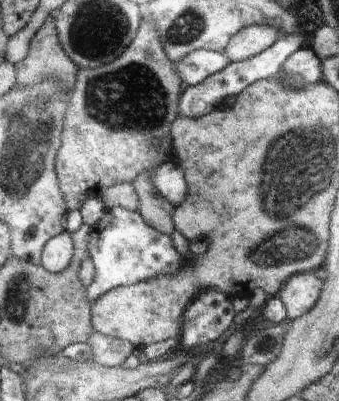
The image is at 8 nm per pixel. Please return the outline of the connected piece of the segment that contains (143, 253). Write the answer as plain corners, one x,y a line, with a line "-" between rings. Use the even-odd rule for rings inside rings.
123,207
106,210
101,220
91,227
89,236
89,254
95,267
94,279
86,287
89,304
115,287
176,276
184,265
183,257
173,247
170,236
151,228
138,211

